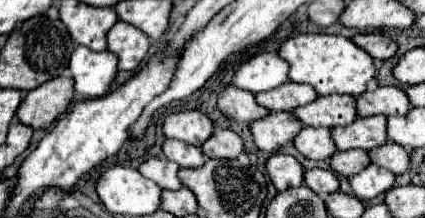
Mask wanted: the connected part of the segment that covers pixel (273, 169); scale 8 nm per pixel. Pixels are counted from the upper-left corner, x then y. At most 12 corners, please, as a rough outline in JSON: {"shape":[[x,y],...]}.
{"shape":[[274,153],[266,171],[278,191],[304,183],[292,155]]}

